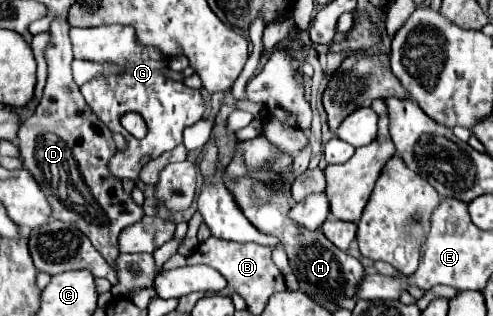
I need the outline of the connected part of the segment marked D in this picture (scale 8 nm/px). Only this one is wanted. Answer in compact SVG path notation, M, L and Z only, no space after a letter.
M54 19L48 33L50 43L46 47L46 63L48 63L48 81L42 93L42 99L36 107L36 113L26 119L18 131L18 147L22 153L22 163L32 171L34 179L40 183L44 195L48 195L48 201L52 203L52 219L60 219L66 223L72 223L78 227L92 245L102 253L102 257L116 269L116 259L120 255L118 251L118 235L130 227L132 223L138 223L144 217L144 209L138 207L130 193L122 189L122 183L110 173L108 161L116 153L116 145L112 139L112 131L100 123L96 113L86 105L78 85L72 79L72 45L68 37L68 21L66 19Z

